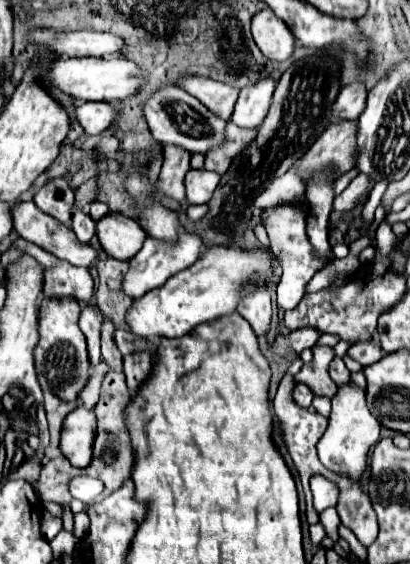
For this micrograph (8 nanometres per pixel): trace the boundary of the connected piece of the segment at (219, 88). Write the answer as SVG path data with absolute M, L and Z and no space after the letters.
M183 74L181 88L199 98L199 102L203 102L209 110L215 110L215 114L219 114L219 118L223 120L231 118L233 106L239 96L239 90L233 86L215 82L211 78L195 78L193 74Z

